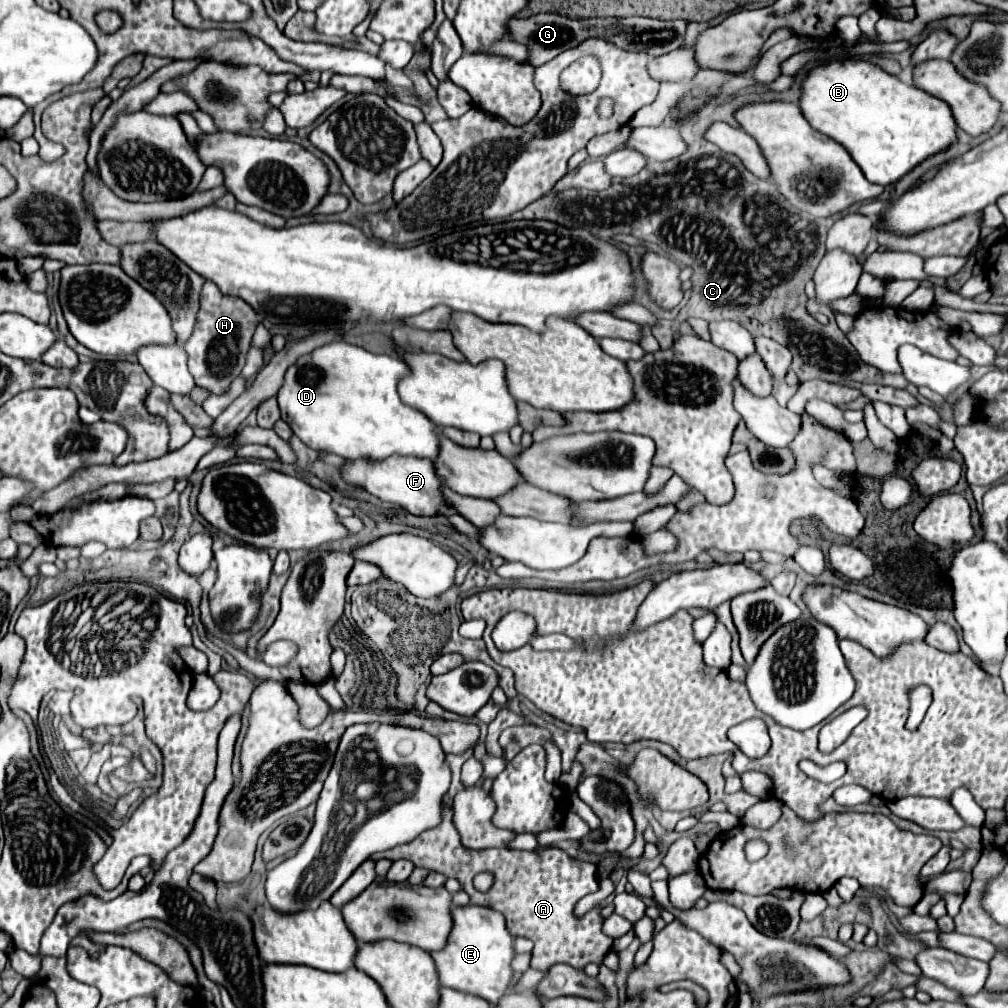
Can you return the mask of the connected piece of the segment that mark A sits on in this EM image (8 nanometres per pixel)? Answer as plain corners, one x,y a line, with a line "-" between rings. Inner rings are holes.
444,806
444,820
440,826
422,832
410,844
396,846
386,852
376,852
372,858
388,860
410,860
414,866
422,866
434,872
442,872
448,878
456,878
464,892
470,896
472,904
488,906
504,914
506,928
512,936
522,936
534,942
530,968
548,970
550,966
562,962
572,968
582,970
586,964
602,964
604,956
612,946
612,938
602,934
600,910
592,908
586,916
576,918
572,914
576,902
598,890
596,866
570,858
564,850
548,846
542,850
508,850
508,848
488,848
488,850
464,850
460,844
458,830
452,822
452,808
-
478,872
492,872
494,886
482,894
472,886
472,878

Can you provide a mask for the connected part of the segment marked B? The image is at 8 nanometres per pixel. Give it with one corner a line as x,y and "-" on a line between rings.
844,58
844,60
834,60
830,64
812,68
808,76
802,80
798,104
808,124
812,124
814,130
846,146
846,150
850,152
854,162
860,166
864,176
870,182
882,184
882,186
894,184
898,178
910,172
924,158
940,152
942,148
950,146
956,140
958,126
946,102
926,94
924,90
912,84
900,82
896,76
886,74
880,66
866,60

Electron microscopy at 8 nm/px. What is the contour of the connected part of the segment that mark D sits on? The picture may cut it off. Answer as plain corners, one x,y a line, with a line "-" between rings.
344,340
330,342
322,348
316,348
312,354
302,356
292,368
286,370
284,386
278,390
282,420
288,422
294,434
312,450
322,448
324,452
332,452
342,458
364,456
372,460
384,460
392,454
402,454
434,460
438,456
438,426
422,412
402,404
396,386
404,374
408,374
408,366
394,356
372,354

